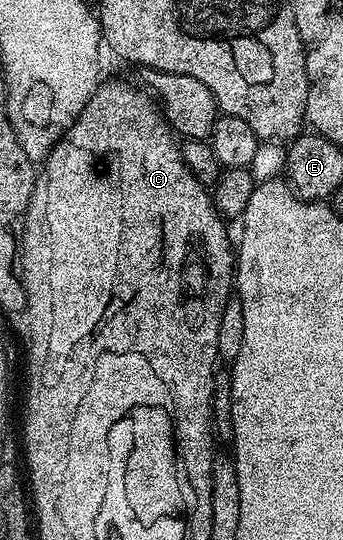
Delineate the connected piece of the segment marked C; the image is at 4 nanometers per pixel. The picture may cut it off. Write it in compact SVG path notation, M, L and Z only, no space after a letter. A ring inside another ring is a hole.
M103 81L98 87L94 89L93 96L88 100L86 107L80 112L80 116L77 118L76 122L70 126L69 132L66 133L65 137L61 139L50 150L50 154L43 161L41 170L37 173L34 180L34 186L32 190L32 197L29 200L28 208L25 210L25 222L24 222L24 232L22 233L21 242L21 271L22 271L22 281L25 288L26 296L26 308L24 311L24 317L30 321L30 387L26 390L26 404L30 408L46 408L46 414L34 414L31 416L30 420L34 424L46 424L46 432L36 432L29 436L28 444L32 448L52 448L49 450L46 457L43 459L38 454L30 454L26 458L26 462L31 466L32 469L45 472L47 470L56 469L58 464L62 466L70 466L70 470L66 470L66 486L62 486L62 510L66 510L66 514L70 514L70 510L82 510L82 514L86 514L86 510L90 510L90 506L96 504L102 504L102 494L107 491L108 480L111 478L112 481L116 483L124 483L125 488L122 489L122 495L124 495L124 501L122 501L122 506L130 506L130 514L138 514L138 518L142 518L142 514L146 514L146 518L154 518L154 514L158 514L158 518L170 518L171 515L179 515L180 507L182 505L181 498L181 484L179 482L179 459L175 449L175 437L174 430L171 427L171 421L162 415L158 406L164 400L164 388L160 382L156 382L156 378L150 374L150 370L146 370L146 362L138 356L138 358L124 358L124 350L132 344L136 346L136 336L144 334L148 338L148 354L152 356L152 362L154 362L154 368L158 372L158 376L164 376L166 384L170 386L172 394L174 394L174 400L178 402L178 406L186 412L190 412L192 416L209 416L210 404L212 402L212 396L214 395L214 375L216 373L216 367L219 365L220 359L218 356L218 337L220 336L220 316L224 312L224 308L227 306L227 300L232 296L234 290L234 275L236 272L236 256L234 253L234 248L232 243L228 239L227 223L223 220L223 217L219 214L218 209L213 204L213 197L211 193L206 189L202 182L196 180L195 174L191 171L186 164L184 164L183 154L181 150L181 145L178 143L177 137L174 131L170 127L170 123L165 118L165 114L161 111L161 107L153 100L148 100L144 98L142 94L143 87L141 85L133 86L130 82L106 82ZM90 278L92 280L100 280L100 284L104 288L110 288L114 290L116 286L124 286L128 284L130 290L138 290L136 292L136 298L128 304L128 306L88 306L88 284L90 284Z

